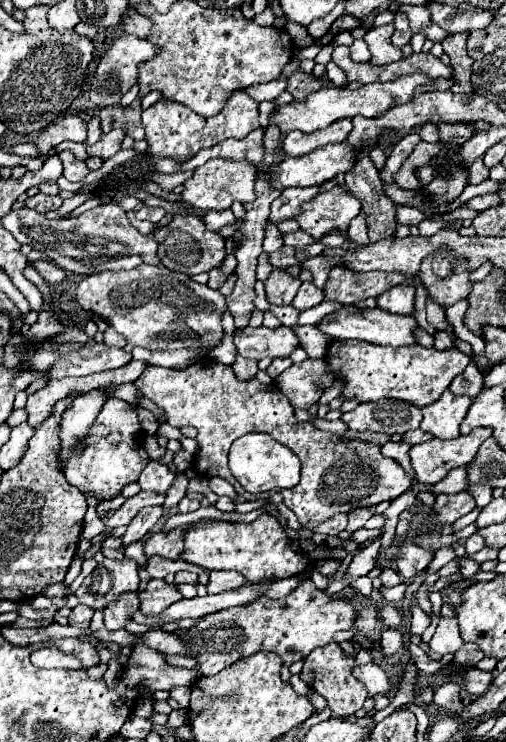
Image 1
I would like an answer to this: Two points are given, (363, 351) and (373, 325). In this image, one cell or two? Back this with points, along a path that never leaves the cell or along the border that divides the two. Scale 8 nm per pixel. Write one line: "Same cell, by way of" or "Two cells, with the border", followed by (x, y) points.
Two cells, with the border (333, 341), (354, 339), (371, 342), (372, 344), (393, 347), (412, 347), (417, 344)

